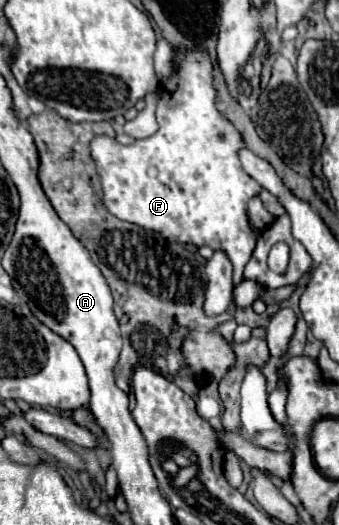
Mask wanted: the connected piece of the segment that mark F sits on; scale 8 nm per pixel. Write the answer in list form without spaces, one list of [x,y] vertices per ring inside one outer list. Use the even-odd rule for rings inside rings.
[[[192,46],[184,56],[174,56],[176,70],[166,78],[158,90],[156,120],[158,132],[150,138],[136,140],[130,146],[118,144],[114,138],[96,136],[92,140],[92,158],[100,174],[104,190],[104,206],[110,214],[124,222],[138,224],[146,230],[156,230],[164,238],[178,240],[182,244],[210,246],[212,250],[224,250],[234,264],[234,284],[242,280],[246,262],[256,246],[256,234],[248,224],[248,200],[262,192],[260,184],[252,180],[238,158],[238,152],[246,148],[242,134],[236,126],[220,114],[216,108],[218,90],[214,86],[214,60],[204,46]]]

